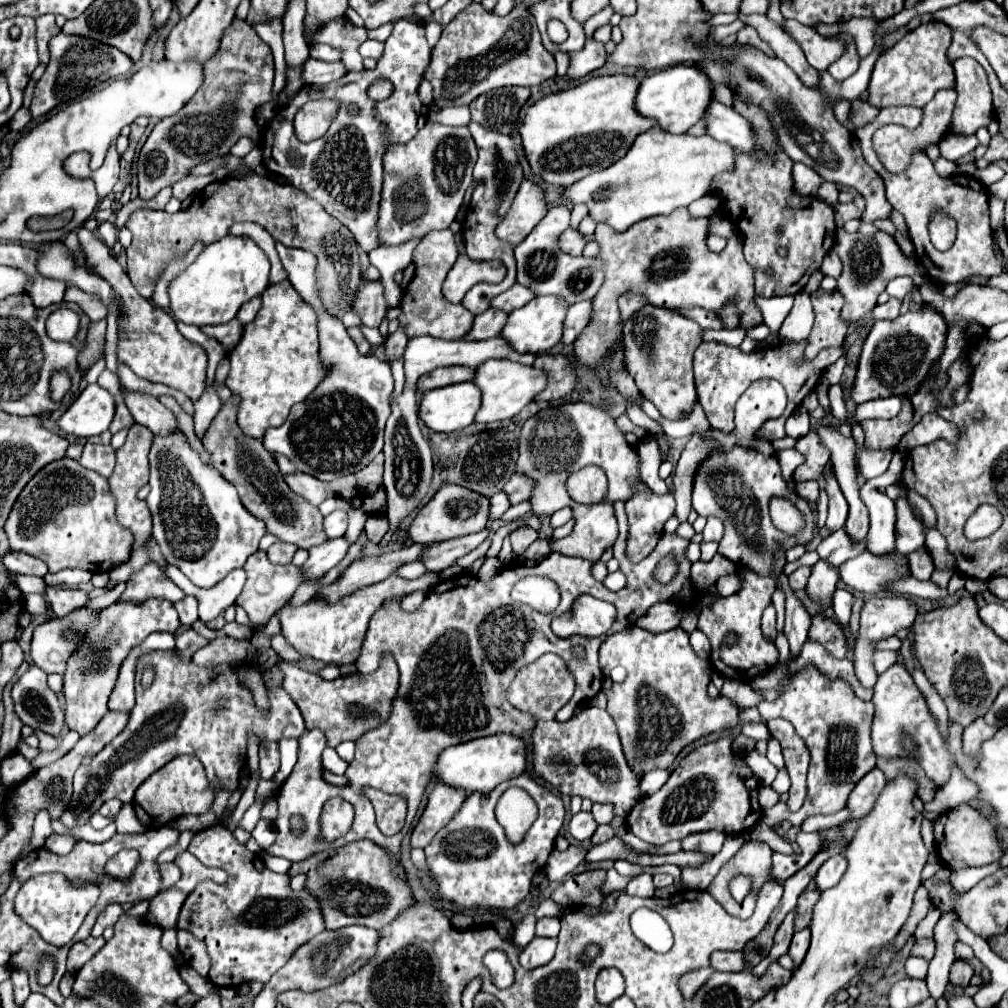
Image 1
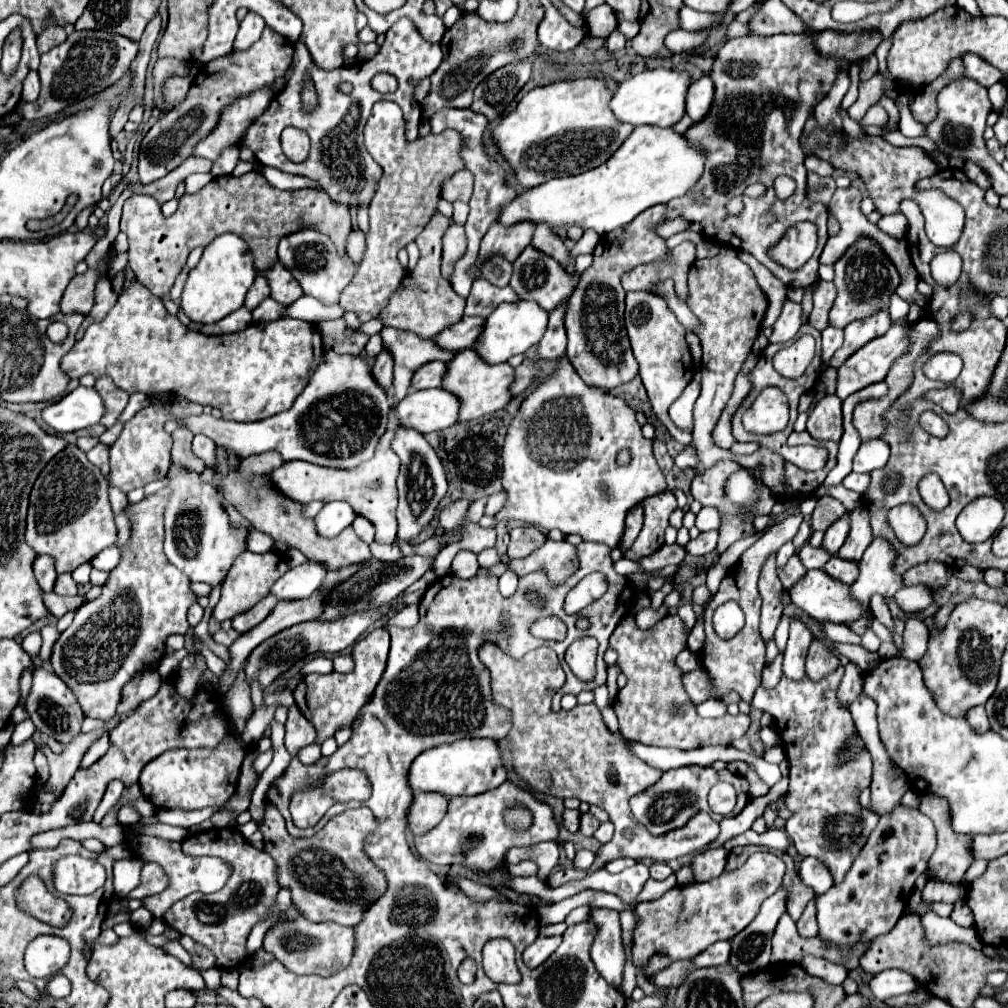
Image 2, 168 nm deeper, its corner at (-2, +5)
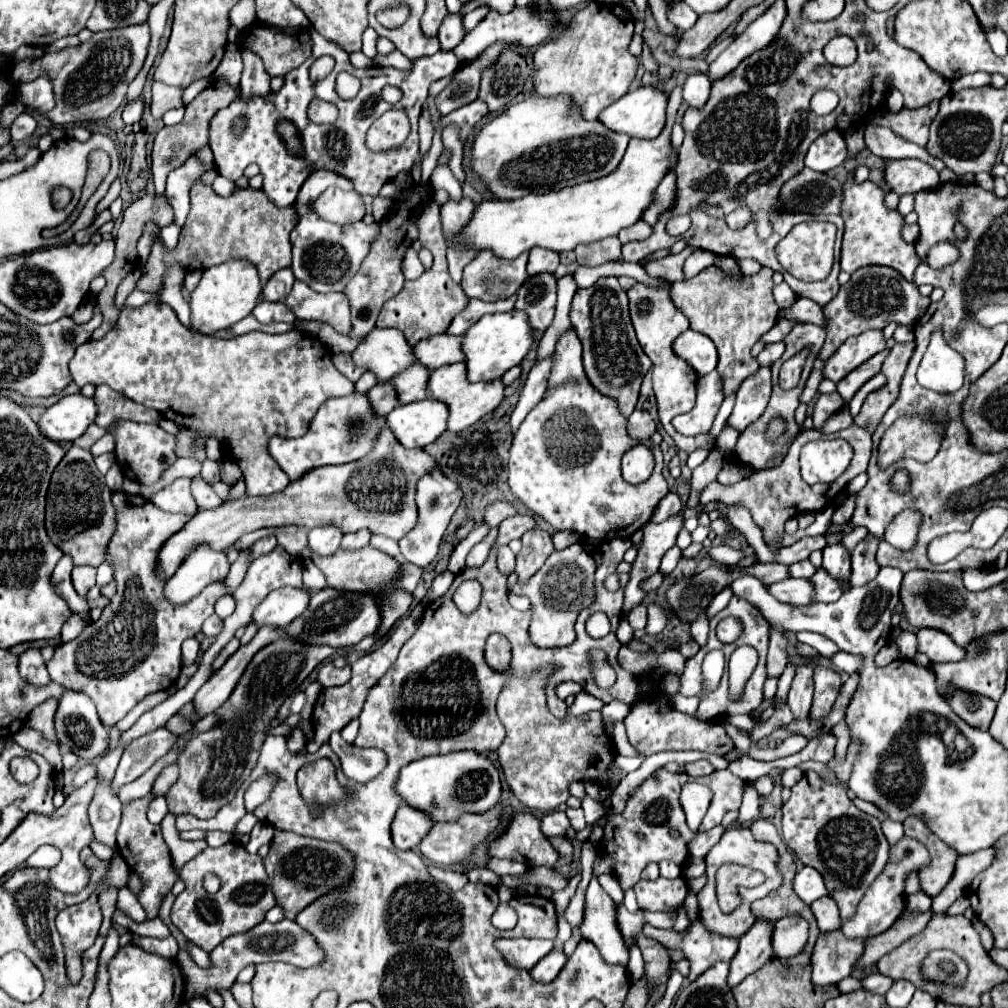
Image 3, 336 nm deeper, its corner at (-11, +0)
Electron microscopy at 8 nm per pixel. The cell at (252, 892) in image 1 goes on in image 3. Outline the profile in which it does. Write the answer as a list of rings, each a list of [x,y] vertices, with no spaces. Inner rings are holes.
[[[229,841],[217,849],[207,847],[187,861],[179,875],[185,883],[185,891],[177,895],[171,907],[171,921],[187,939],[197,943],[207,953],[213,951],[213,947],[217,947],[223,939],[259,925],[265,919],[265,913],[277,905],[263,859],[259,855],[251,855],[239,841]],[[209,871],[221,879],[221,889],[215,895],[209,895],[201,885],[203,875]]]

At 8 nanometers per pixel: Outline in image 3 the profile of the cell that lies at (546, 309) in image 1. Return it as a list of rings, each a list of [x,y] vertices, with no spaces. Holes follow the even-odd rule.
[[[505,311],[505,313],[493,313],[481,317],[467,333],[463,339],[463,353],[465,353],[465,363],[467,363],[467,377],[475,381],[493,381],[501,379],[507,369],[513,365],[519,365],[523,357],[531,351],[535,343],[533,337],[533,327],[529,323],[529,317],[525,311]]]

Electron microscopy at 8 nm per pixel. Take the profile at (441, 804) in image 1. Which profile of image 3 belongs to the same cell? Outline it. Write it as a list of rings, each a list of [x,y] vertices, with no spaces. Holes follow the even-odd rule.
[[[403,803],[391,825],[393,843],[399,849],[415,849],[421,843],[423,835],[431,831],[431,827],[433,827],[433,821],[425,811],[419,811]]]

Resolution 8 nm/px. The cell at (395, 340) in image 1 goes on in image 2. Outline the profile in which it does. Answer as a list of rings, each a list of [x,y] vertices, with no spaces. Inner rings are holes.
[[[382,350],[372,366],[374,380],[388,392],[392,386],[392,356],[388,350]]]

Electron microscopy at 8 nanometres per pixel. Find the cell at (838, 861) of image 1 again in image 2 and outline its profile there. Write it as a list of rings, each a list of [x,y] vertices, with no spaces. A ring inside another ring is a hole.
[[[804,858],[798,868],[800,882],[814,890],[814,894],[824,894],[832,888],[832,874],[830,870],[816,858]]]

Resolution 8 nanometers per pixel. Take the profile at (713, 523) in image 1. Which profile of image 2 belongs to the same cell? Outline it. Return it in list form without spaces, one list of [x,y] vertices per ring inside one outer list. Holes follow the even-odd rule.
[[[702,508],[696,516],[696,528],[700,532],[706,532],[706,530],[716,530],[720,526],[720,514],[718,510],[714,508]]]

